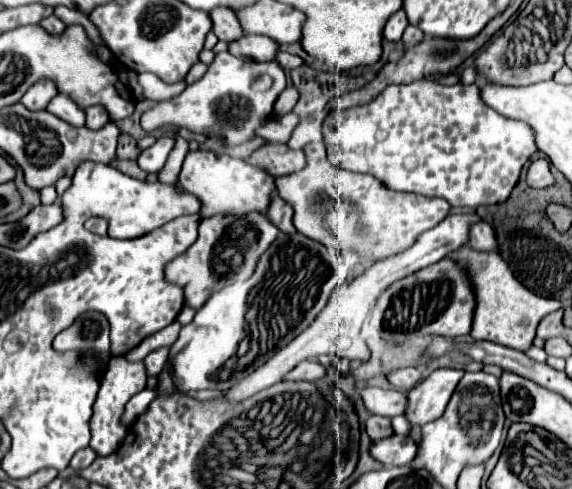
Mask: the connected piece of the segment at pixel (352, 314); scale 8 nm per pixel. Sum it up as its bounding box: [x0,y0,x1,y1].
[226,213,480,401]

